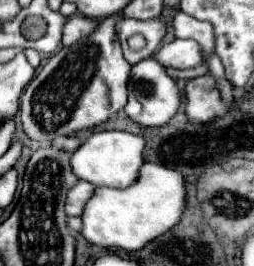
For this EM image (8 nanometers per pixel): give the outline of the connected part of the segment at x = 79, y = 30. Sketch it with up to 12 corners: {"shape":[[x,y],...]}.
{"shape":[[71,17],[63,29],[63,45],[89,37],[99,21]]}

